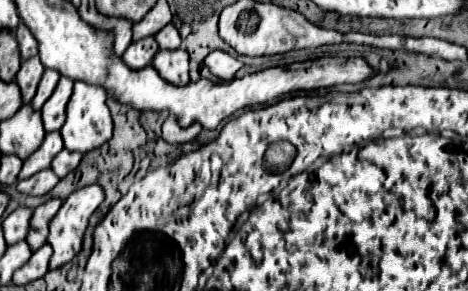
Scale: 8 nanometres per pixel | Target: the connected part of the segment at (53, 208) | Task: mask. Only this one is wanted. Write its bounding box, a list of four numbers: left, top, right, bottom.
[26,199,62,251]

